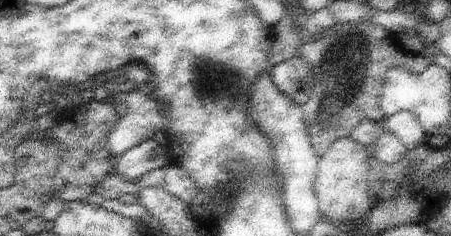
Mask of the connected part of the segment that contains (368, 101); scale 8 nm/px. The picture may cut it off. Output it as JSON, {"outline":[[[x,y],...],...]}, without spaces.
{"outline":[[[369,20],[363,22],[338,22],[337,26],[325,32],[319,39],[299,46],[296,56],[307,60],[313,70],[313,90],[307,102],[302,105],[307,124],[307,134],[311,140],[314,151],[321,158],[327,149],[339,138],[350,137],[351,133],[363,120],[375,120],[381,124],[387,116],[381,110],[381,93],[387,72],[393,66],[401,66],[409,72],[425,72],[431,66],[431,57],[422,52],[413,54],[401,46],[395,34],[391,34],[387,28],[379,24],[373,24]]]}

